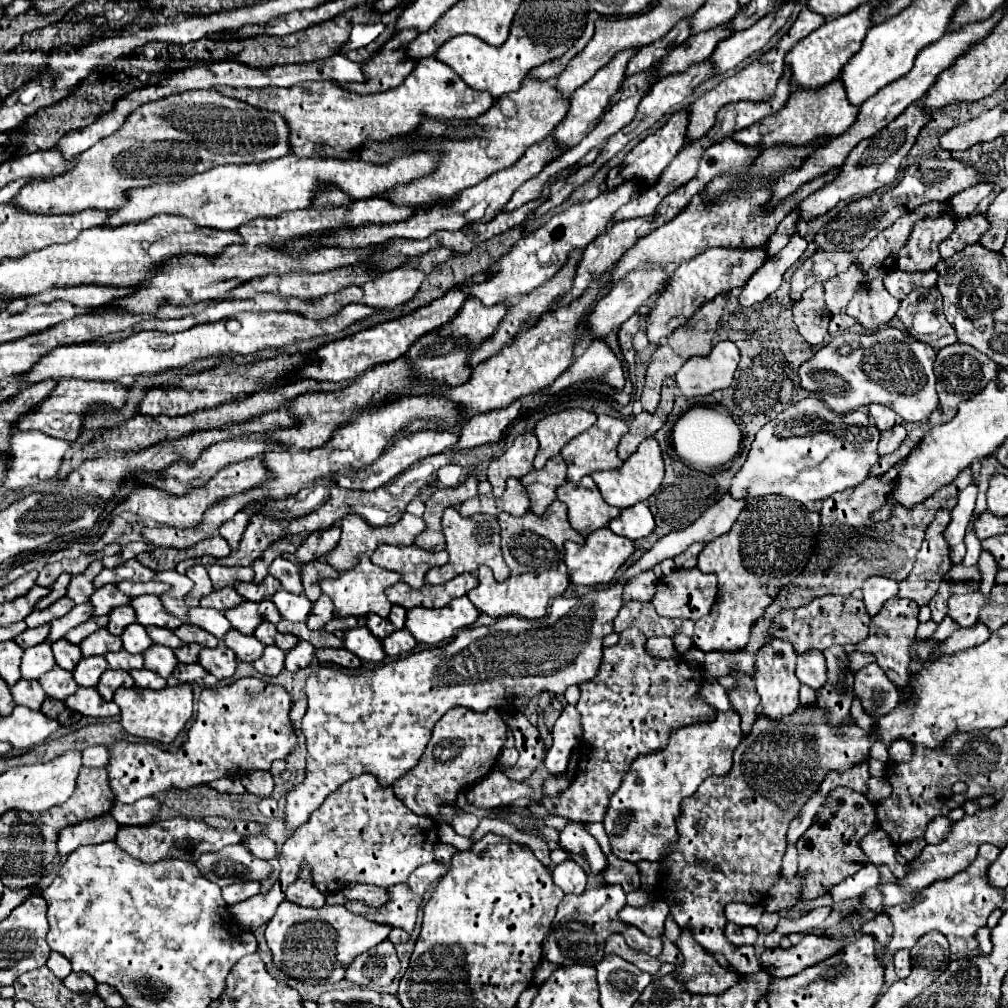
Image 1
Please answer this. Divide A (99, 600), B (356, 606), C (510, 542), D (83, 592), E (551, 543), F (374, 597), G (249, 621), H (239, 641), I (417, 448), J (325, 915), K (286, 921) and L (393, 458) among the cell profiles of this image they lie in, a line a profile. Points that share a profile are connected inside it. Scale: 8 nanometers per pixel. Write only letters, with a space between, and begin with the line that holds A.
A
B F
C E
D
G
H
I L
J K

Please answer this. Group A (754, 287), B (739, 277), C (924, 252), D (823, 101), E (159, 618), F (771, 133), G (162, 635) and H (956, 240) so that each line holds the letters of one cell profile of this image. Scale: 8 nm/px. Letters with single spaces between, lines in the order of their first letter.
A
B
C
D F
E
G
H

